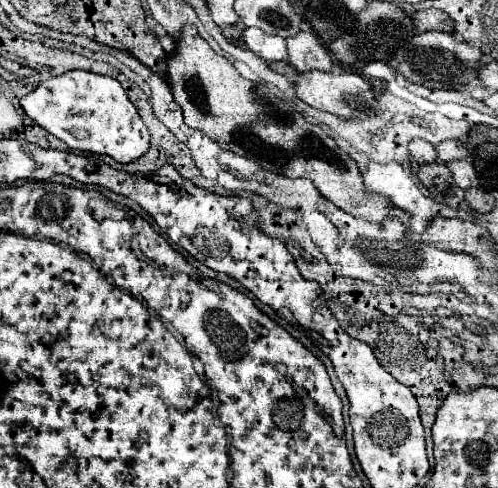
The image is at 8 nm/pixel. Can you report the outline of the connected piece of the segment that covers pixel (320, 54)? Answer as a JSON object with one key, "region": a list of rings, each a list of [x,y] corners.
{"region":[[[299,32],[297,36],[287,38],[287,52],[289,52],[289,62],[299,72],[307,70],[331,72],[333,68],[331,54],[311,32]]]}

